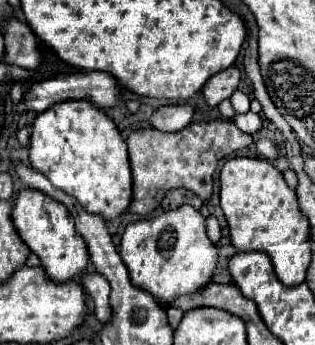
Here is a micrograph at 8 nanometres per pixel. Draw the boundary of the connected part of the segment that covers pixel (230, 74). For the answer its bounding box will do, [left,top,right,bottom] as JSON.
[202,66,240,106]

